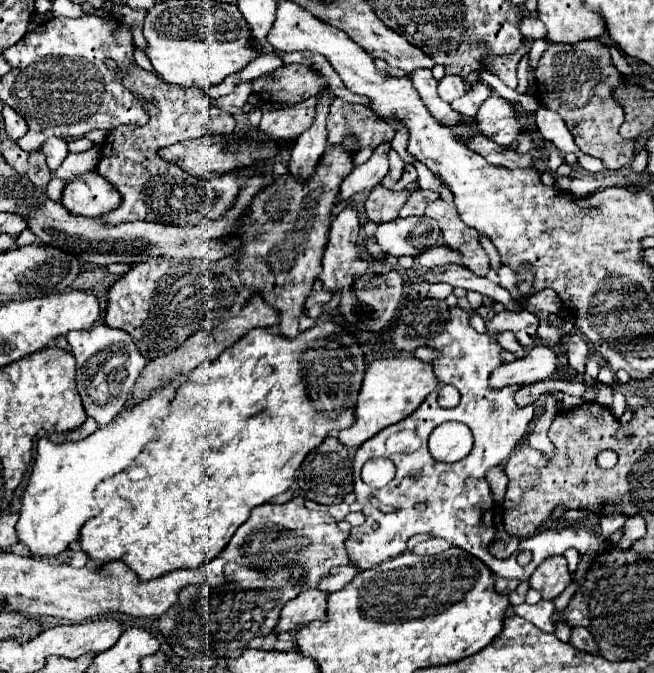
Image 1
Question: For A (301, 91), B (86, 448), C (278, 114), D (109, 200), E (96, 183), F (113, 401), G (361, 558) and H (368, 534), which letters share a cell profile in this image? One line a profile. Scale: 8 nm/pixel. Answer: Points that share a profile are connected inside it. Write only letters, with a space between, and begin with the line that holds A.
A
B
C
D E
F
G H

